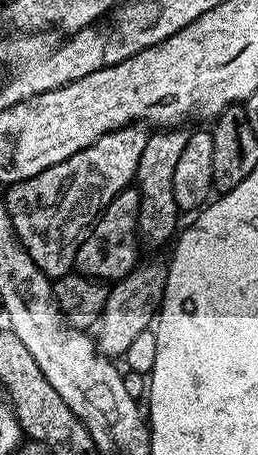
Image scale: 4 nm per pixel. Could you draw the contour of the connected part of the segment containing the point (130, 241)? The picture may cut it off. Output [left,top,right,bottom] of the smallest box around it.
[76,185,139,281]

